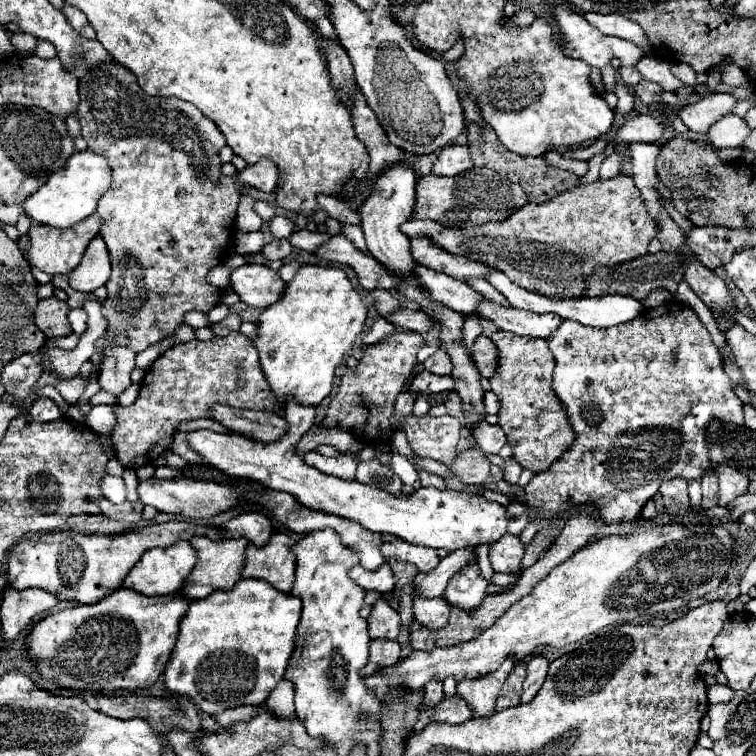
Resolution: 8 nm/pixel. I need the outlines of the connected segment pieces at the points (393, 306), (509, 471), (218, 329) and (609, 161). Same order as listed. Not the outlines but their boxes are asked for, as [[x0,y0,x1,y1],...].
[[372,291,400,317],[504,457,522,483],[214,313,242,337],[600,153,624,181]]

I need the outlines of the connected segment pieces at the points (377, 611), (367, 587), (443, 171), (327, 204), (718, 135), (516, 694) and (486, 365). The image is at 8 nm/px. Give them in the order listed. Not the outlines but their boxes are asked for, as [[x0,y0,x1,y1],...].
[[368,597,400,639],[350,563,394,593],[432,145,472,177],[316,193,360,225],[708,113,750,149],[496,661,526,711],[472,337,498,377]]

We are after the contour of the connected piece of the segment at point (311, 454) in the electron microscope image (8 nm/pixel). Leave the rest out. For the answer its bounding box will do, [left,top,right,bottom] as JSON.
[304,451,358,479]

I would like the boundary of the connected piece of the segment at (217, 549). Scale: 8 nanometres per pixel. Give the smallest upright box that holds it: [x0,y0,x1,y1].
[182,537,248,601]

